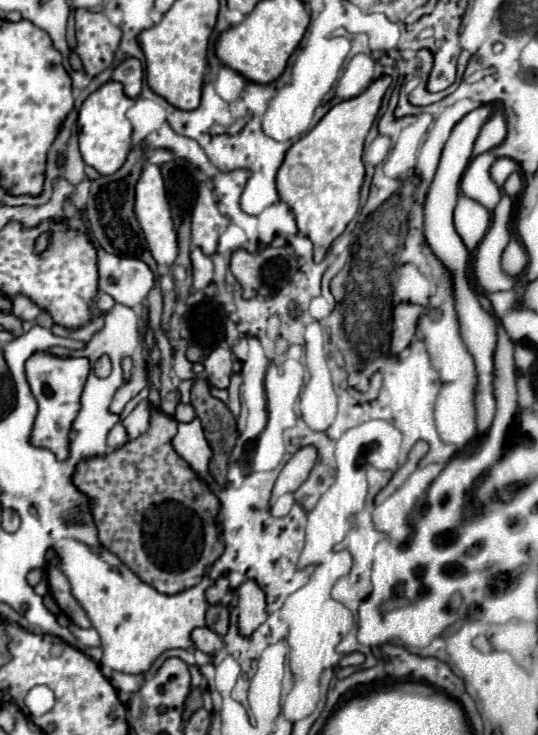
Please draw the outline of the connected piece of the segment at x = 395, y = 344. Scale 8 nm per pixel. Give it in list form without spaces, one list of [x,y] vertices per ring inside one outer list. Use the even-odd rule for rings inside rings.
[[[401,302],[393,310],[393,340],[391,340],[391,354],[399,354],[415,336],[417,320],[423,312],[423,306]]]

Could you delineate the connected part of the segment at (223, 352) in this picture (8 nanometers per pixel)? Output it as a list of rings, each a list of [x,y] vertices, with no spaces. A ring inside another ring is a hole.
[[[226,344],[218,345],[203,362],[205,364],[205,372],[209,378],[209,384],[215,388],[227,388],[229,386],[229,378],[231,378],[231,350]]]

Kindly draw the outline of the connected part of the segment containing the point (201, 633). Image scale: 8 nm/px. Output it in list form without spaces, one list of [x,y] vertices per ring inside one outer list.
[[[207,626],[195,628],[195,630],[191,632],[191,638],[193,638],[195,648],[199,648],[199,650],[203,650],[203,652],[207,652],[207,654],[215,654],[215,652],[219,652],[219,650],[223,648],[223,638],[217,636],[217,634],[215,634],[211,628],[207,628]]]

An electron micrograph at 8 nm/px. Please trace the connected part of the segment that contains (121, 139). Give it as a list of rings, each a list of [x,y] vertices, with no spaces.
[[[107,82],[97,88],[79,110],[79,148],[85,164],[93,166],[99,174],[109,176],[121,168],[129,150],[131,150],[131,132],[133,126],[127,120],[125,112],[133,106],[135,100],[123,94],[123,86],[119,82]]]

